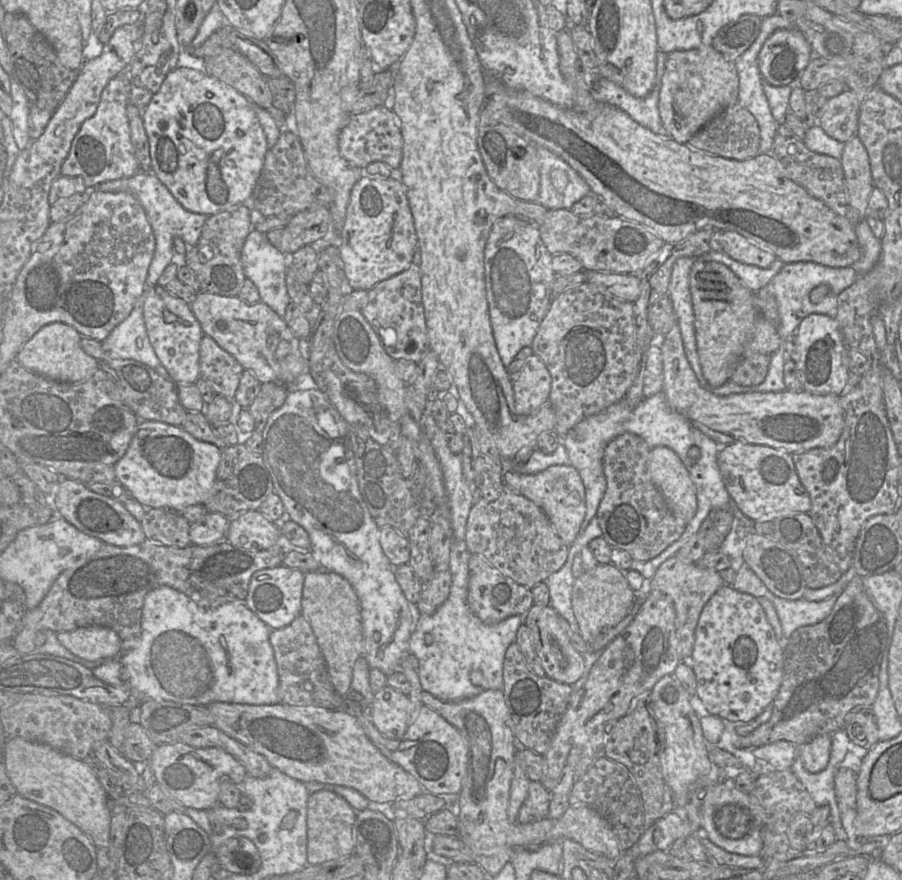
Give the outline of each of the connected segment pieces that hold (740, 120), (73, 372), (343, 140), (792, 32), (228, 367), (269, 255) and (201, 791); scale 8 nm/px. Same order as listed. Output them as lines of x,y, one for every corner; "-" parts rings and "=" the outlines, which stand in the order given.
738,103
733,104
708,122
688,142
693,150
701,150
727,159
746,160
759,153
760,131
753,115
=
51,323
40,329
19,350
16,360
24,368
60,381
78,383
91,376
99,367
99,361
86,354
81,348
82,336
72,327
64,323
=
385,106
351,115
339,134
339,150
350,164
365,169
370,163
383,162
399,169
402,161
403,137
395,113
=
797,28
780,29
771,34
758,56
764,81
773,86
798,84
804,69
814,58
811,45
=
204,335
200,344
200,377
211,386
215,394
235,401
244,368
214,339
=
252,229
241,252
241,263
245,277
258,288
260,301
284,318
290,297
286,288
286,254
275,248
267,239
266,233
=
182,741
158,745
148,762
154,772
156,783
165,792
185,807
198,810
210,810
219,802
223,776
227,776
241,787
247,777
244,766
223,749
196,748

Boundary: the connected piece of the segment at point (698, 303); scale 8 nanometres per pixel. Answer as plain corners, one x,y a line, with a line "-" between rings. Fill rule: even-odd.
697,258
689,278
689,289
694,312
695,337
704,379
712,387
726,383
737,362
745,352
773,354
782,343
776,327
761,316
755,301
755,292
748,289
740,279
725,265

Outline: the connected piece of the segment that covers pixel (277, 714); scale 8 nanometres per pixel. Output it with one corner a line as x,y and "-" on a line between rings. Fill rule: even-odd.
214,702
206,707
214,718
214,726
264,756
272,767
303,783
345,786
376,803
393,803
426,792
410,773
379,751
348,710
284,703

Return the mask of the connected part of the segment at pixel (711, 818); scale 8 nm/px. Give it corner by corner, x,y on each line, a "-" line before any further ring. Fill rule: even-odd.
735,779
720,780
706,789
700,809
701,831
713,844
727,852
759,856
763,848
760,833
764,812
749,793
736,788
734,781

